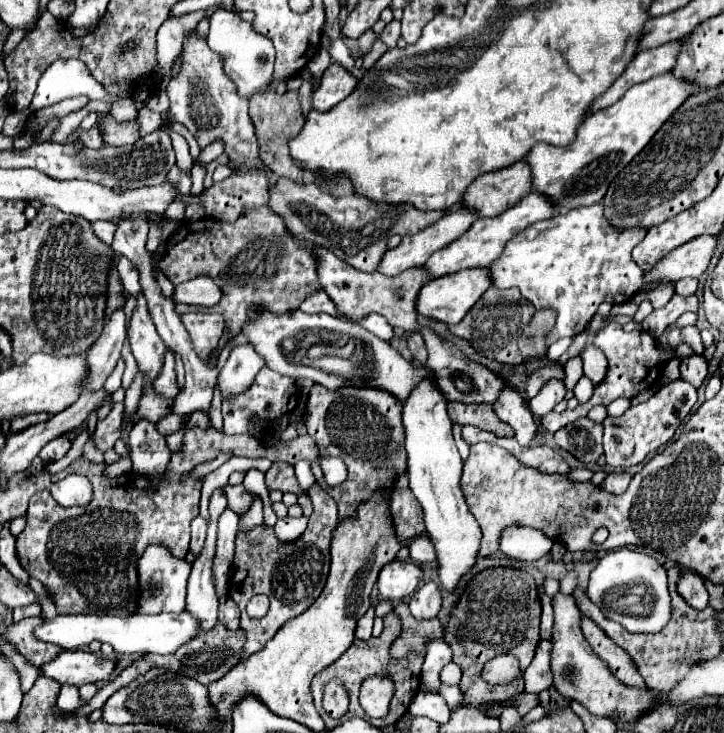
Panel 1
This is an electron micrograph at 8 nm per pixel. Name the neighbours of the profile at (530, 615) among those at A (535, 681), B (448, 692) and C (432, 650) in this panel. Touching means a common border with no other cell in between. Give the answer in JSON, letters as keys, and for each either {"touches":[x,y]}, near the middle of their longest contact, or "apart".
{"A":{"touches":[534,655]},"B":{"touches":[461,696]},"C":{"touches":[449,646]}}

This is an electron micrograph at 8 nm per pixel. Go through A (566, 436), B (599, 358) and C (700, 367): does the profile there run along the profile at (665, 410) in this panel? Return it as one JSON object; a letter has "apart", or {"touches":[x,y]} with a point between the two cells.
{"A":{"touches":[602,438]},"B":"apart","C":{"touches":[688,382]}}

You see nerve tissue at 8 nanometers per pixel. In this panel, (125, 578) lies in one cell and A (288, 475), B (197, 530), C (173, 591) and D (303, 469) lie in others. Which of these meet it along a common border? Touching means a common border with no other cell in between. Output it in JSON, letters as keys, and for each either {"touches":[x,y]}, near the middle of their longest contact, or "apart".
{"A":{"touches":[284,462]},"B":{"touches":[189,532]},"C":{"touches":[140,557]},"D":{"touches":[302,460]}}

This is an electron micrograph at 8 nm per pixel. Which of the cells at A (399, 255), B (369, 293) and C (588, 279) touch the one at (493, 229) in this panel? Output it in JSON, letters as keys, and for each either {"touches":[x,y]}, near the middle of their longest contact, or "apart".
{"A":{"touches":[448,244]},"B":{"touches":[424,272]},"C":{"touches":[515,235]}}

